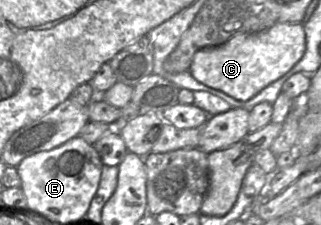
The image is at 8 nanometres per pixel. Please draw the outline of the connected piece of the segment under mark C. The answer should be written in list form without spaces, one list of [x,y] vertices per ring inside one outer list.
[[[277,23],[261,32],[237,34],[220,46],[198,50],[188,71],[198,82],[246,101],[287,73],[305,50],[303,24]]]

